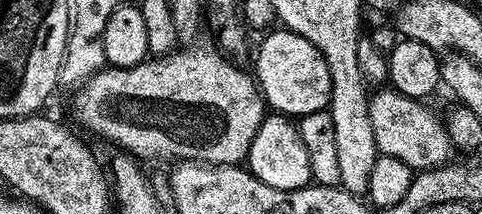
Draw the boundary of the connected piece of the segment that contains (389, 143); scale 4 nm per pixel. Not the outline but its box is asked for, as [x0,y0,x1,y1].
[370,88,452,172]

